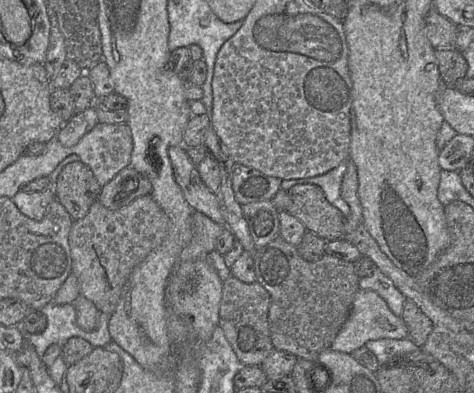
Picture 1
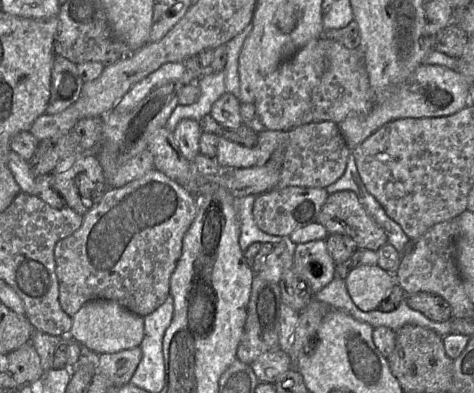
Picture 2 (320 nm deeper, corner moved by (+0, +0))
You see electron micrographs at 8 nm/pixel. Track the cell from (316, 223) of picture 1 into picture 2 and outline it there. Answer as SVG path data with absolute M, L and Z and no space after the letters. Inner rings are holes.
M351 190L329 194L317 223L323 225L329 234L348 235L360 250L377 251L388 243L384 229L368 214Z

